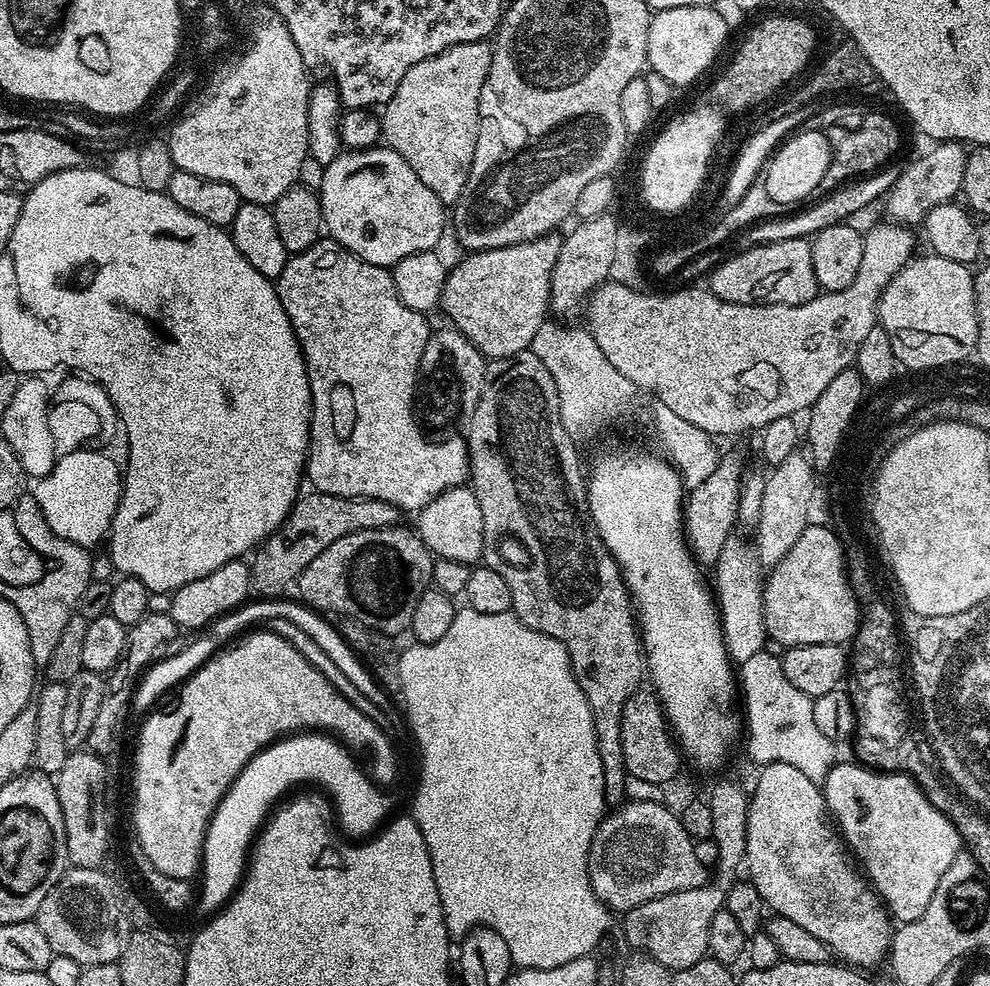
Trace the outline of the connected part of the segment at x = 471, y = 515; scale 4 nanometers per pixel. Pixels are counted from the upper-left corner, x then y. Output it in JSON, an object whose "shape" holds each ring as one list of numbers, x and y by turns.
{"shape":[[461,486,446,490,415,513,414,520,416,520,416,524,414,523,416,535,428,547,433,557,462,562,469,566,475,565,483,557,482,506,478,506,478,498,473,494,471,487]]}

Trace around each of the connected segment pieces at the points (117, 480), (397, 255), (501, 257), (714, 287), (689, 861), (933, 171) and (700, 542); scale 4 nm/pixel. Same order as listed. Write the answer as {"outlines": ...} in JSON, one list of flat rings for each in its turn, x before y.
{"outlines":[[[75,449,72,454,57,460,49,474,35,481,33,496,54,534,90,550,111,531,123,473,109,459,105,459,100,451,86,449]],[[387,146,341,151,329,165,324,166,318,195,327,235,368,264,391,269,402,258,410,258,410,254,433,251,444,228,446,232,446,206,438,194,429,190,422,178,410,170,410,162,406,162,406,158]],[[555,231,514,246,468,252,465,260,449,267,439,307,442,312,444,308,445,314,448,315,448,320,452,323,449,325,464,335,489,361,501,360,531,349,534,334,538,334,538,326,545,324,550,312,548,299,552,289,552,271,554,262,558,262,561,239,561,233]],[[807,239,773,240,745,247,737,256,721,259,707,277,706,284,712,293,731,304,805,304,818,294,814,278,814,262,810,262,811,243]],[[629,799,609,811,596,827,588,851,590,886,613,913,623,914,659,896,709,883,709,865,698,862,692,836,668,807,667,803]],[[946,140,932,146,925,156,920,156,907,169,901,171,886,197,889,221,905,226,923,225,924,216,934,210,934,206,955,201,961,195,962,170,966,168,968,152,963,143]],[[721,455,716,461,714,474,710,474,710,478,706,478,706,482,698,482,698,486,694,486,687,493,683,510,684,534,688,541,688,547,692,550,692,555,696,557,701,565,715,565,722,554,722,546,726,546,729,537,734,534,735,528,732,527,738,524,737,516,739,514,741,483,745,472,744,464,738,457]]]}

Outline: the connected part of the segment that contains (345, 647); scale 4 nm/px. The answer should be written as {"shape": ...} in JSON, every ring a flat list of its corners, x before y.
{"shape":[[262,598,259,600,252,600,239,608,229,612,229,616,240,620,238,626,226,626,226,639,231,641,234,637,237,637,240,633,247,631,249,628,255,627,258,622,271,622,274,620,286,620,294,623,303,633,310,635,314,642,317,643,323,651,325,651,326,656,334,662,334,666,338,667,338,670,345,674,346,678,350,679,355,687,362,694,366,695,366,698,370,702,374,703,374,706,378,707,378,710,382,710,384,719,391,720,395,716,396,712,394,706,391,702,393,700,391,695,385,691,383,687,373,678,371,672,363,664,363,660,353,651,348,643,342,638,341,634,335,628,335,625,321,613,317,612,315,609,308,607,308,605,302,603,301,601,295,600,284,600,288,598]]}

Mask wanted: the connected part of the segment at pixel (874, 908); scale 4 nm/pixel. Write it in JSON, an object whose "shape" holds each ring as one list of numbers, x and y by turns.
{"shape":[[785,763,765,764,759,771,756,786,749,797,745,852,746,869,757,894,773,908,773,913,785,916,807,933,814,934,829,948,833,957,857,970,869,970,889,955,894,924,883,900,876,895,847,852,831,819,823,789,817,781,807,778,802,770]]}

